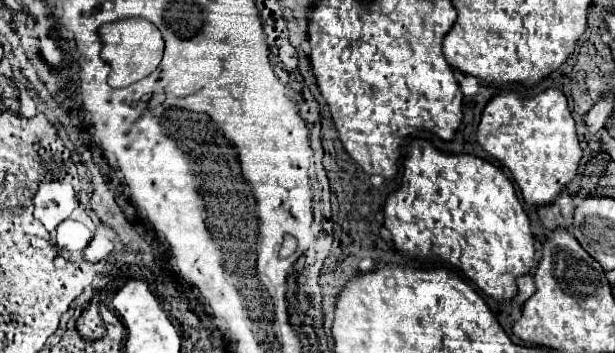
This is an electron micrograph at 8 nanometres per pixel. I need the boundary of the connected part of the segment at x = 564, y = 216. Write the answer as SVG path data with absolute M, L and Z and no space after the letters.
M562 191L552 205L540 205L538 215L546 229L554 227L570 227L574 213L574 199L566 191Z

